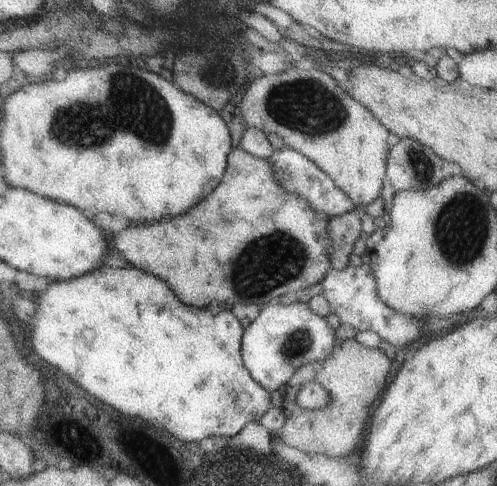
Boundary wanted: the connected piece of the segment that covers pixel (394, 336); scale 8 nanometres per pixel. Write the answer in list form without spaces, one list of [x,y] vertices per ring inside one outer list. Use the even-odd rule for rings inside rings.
[[[363,264],[356,267],[349,265],[341,270],[329,268],[327,276],[324,276],[323,280],[318,283],[321,284],[322,296],[329,304],[330,312],[339,318],[341,324],[351,326],[353,330],[371,330],[381,340],[389,342],[396,349],[425,334],[423,327],[424,324],[427,324],[425,318],[415,318],[415,316],[395,312],[383,300],[379,300],[375,276],[369,265]]]

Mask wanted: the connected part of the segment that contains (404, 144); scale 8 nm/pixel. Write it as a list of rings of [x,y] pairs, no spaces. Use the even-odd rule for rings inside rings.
[[[412,138],[391,141],[386,160],[386,178],[394,192],[425,190],[443,180],[441,158],[431,148]]]

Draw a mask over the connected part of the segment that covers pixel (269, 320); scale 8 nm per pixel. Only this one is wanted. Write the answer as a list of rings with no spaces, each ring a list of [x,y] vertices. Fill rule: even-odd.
[[[275,301],[262,306],[257,316],[243,329],[241,360],[249,376],[270,393],[286,384],[296,368],[325,360],[331,354],[335,339],[334,328],[323,317],[314,314],[307,303],[283,305]]]

